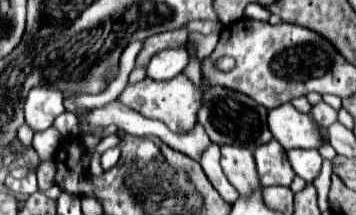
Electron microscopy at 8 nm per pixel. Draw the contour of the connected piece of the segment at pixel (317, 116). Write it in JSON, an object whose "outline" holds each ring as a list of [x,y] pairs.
{"outline":[[[324,101],[318,103],[318,105],[314,105],[312,111],[310,111],[310,115],[312,115],[312,119],[314,119],[320,127],[324,127],[324,129],[326,129],[328,125],[332,125],[334,121],[338,121],[338,111],[332,109],[330,105],[326,105]]]}

